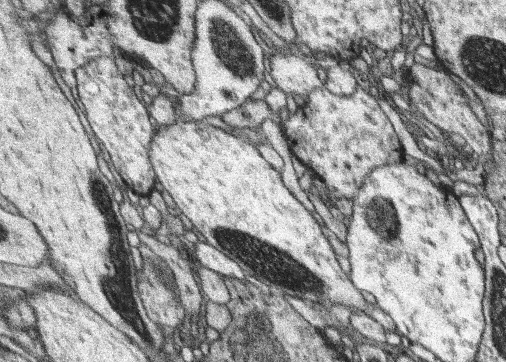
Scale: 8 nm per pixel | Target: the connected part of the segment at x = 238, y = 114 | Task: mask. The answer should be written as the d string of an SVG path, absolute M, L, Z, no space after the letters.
M251 99L244 106L225 114L223 121L237 128L259 128L267 119L279 121L279 114L271 109L265 99Z

